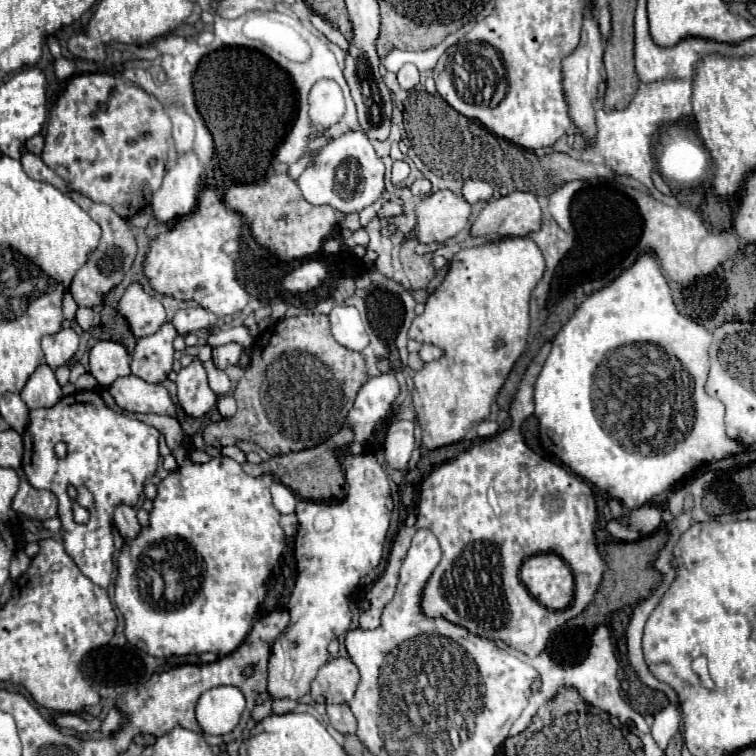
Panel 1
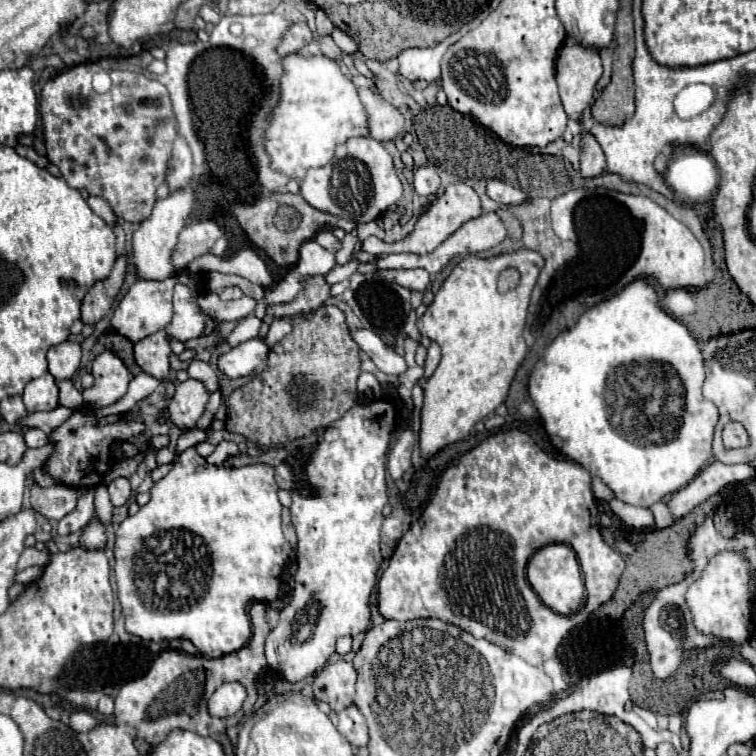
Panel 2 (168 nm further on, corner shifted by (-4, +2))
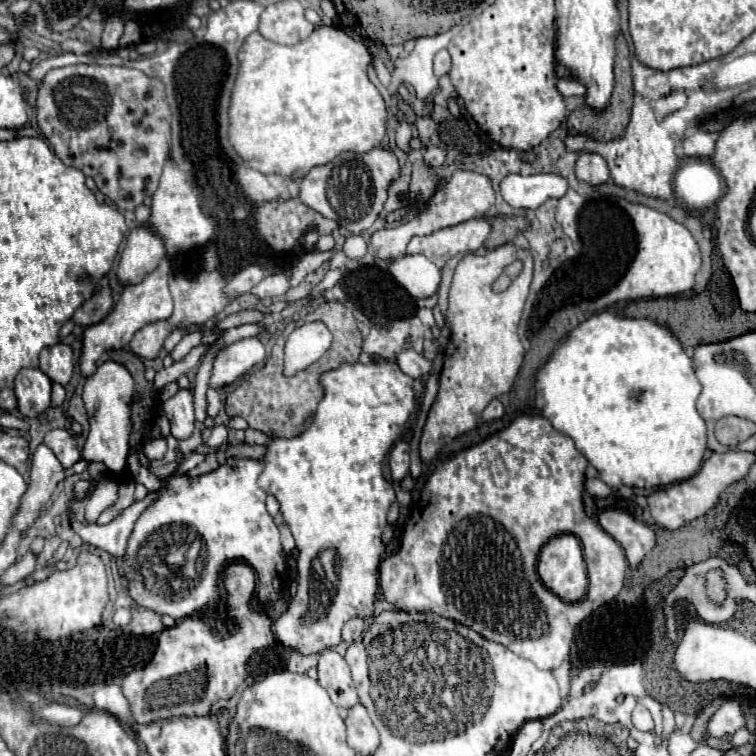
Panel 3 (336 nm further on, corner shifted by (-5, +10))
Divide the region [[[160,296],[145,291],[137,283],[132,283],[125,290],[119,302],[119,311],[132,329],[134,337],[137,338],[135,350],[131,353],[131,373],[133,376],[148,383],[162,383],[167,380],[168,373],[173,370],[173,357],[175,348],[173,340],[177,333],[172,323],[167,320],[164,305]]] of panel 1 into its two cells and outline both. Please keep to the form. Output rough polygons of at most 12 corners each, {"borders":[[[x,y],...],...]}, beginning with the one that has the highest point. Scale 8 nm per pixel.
{"borders":[[[132,283],[118,309],[134,337],[167,322],[160,296]],[[167,322],[137,339],[132,375],[162,383],[173,370],[176,336]]]}

